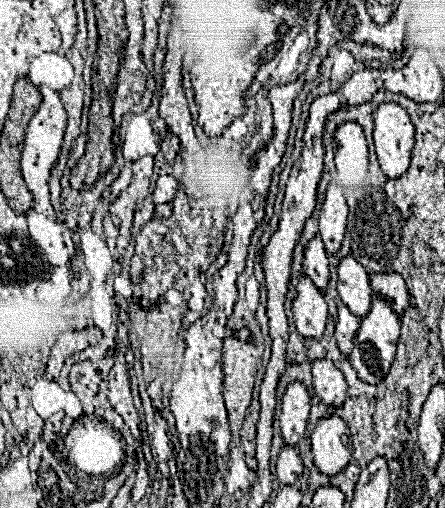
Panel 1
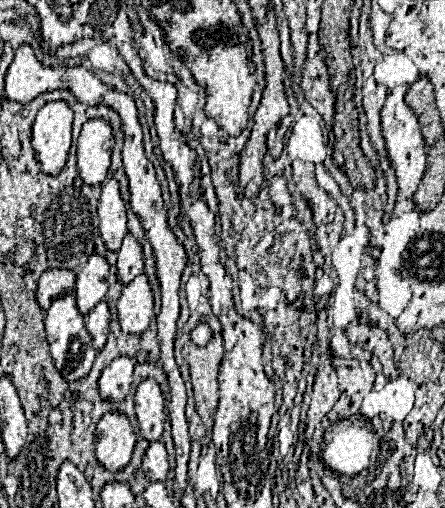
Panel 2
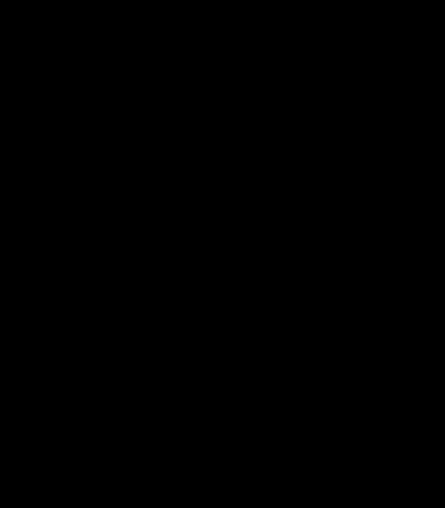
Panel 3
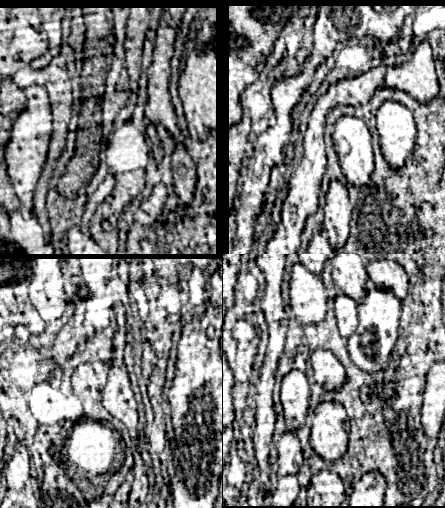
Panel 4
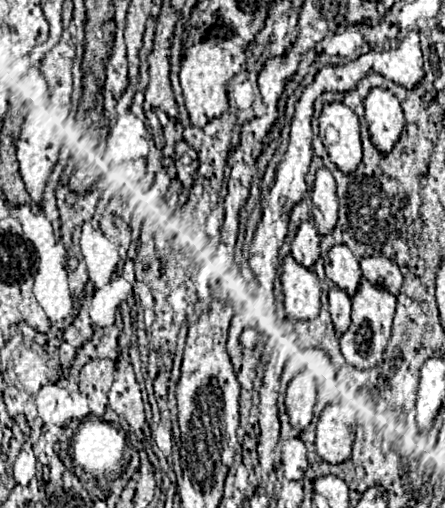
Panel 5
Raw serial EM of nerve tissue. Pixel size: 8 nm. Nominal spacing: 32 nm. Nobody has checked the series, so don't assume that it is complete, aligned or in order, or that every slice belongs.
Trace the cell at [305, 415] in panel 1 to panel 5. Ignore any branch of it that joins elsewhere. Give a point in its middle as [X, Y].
[301, 394]

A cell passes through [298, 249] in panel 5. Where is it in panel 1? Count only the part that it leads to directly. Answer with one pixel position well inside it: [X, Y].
[316, 264]

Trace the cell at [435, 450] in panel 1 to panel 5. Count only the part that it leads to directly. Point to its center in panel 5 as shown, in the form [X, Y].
[435, 382]

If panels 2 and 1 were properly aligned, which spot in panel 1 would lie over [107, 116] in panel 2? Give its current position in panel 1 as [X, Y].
[337, 116]

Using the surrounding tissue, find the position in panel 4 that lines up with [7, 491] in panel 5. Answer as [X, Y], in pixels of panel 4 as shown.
[1, 491]

